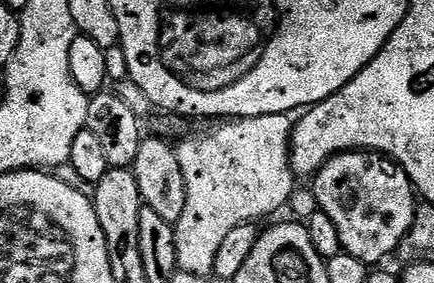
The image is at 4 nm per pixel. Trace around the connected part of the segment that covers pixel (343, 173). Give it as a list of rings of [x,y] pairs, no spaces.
[[[352,151],[339,153],[319,168],[313,178],[313,192],[320,210],[333,219],[337,227],[337,235],[341,235],[343,252],[361,259],[368,267],[375,267],[378,261],[387,256],[398,254],[399,244],[413,227],[417,190],[411,184],[410,177],[404,173],[401,166],[392,164],[390,160],[376,155],[371,151]]]

